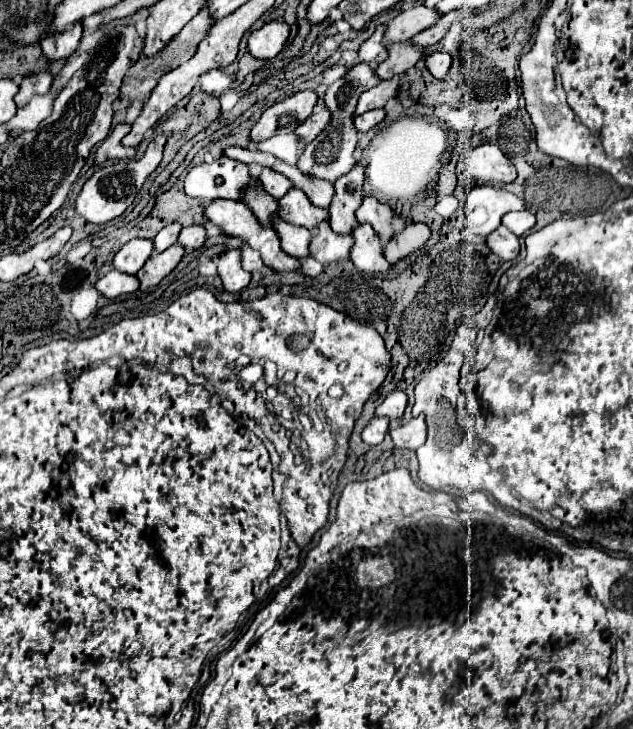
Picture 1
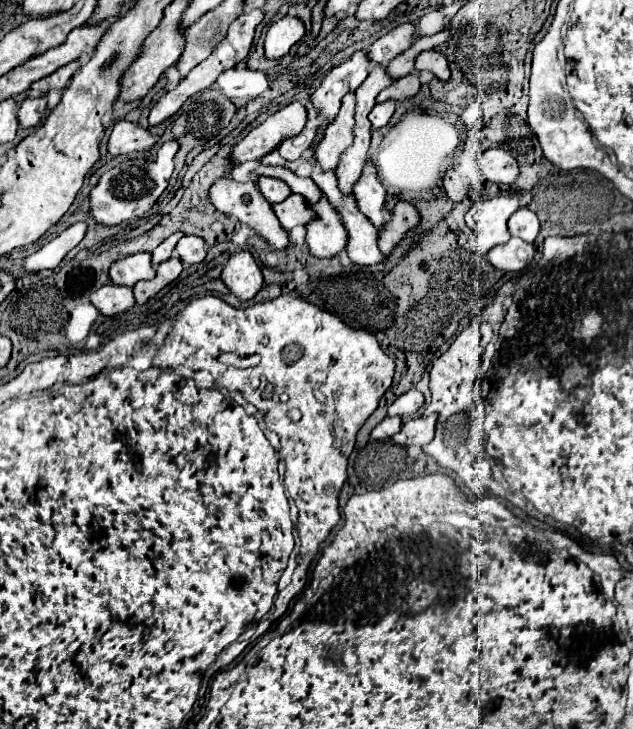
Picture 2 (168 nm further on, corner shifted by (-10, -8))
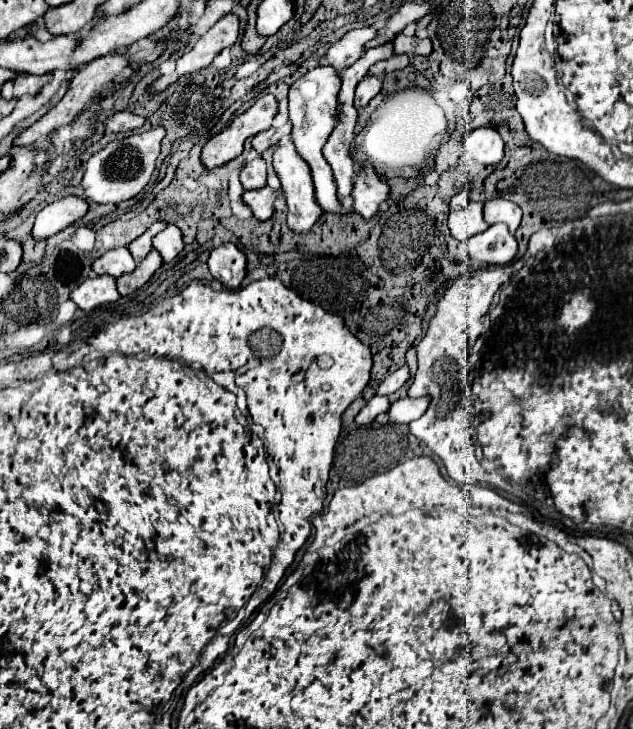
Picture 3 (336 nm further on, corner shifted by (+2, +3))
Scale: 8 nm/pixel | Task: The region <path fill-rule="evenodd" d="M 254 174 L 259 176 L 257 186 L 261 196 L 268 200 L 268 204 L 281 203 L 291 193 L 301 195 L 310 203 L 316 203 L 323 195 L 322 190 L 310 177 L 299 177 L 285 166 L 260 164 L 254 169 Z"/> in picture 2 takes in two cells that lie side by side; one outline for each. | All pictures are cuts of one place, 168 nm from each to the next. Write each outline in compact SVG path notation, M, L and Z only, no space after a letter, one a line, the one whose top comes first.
M260 164L254 169L254 174L258 176L274 177L284 181L284 183L287 183L288 187L290 187L292 193L301 195L310 203L316 203L323 195L322 190L317 187L316 183L314 183L310 177L299 177L285 166L272 167Z
M259 176L257 186L261 196L268 200L268 204L281 203L292 193L287 183L274 177Z

